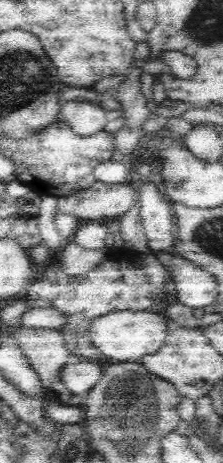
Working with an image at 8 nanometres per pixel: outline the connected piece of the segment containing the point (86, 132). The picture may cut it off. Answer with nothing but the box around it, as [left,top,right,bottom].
[58,100,107,137]

